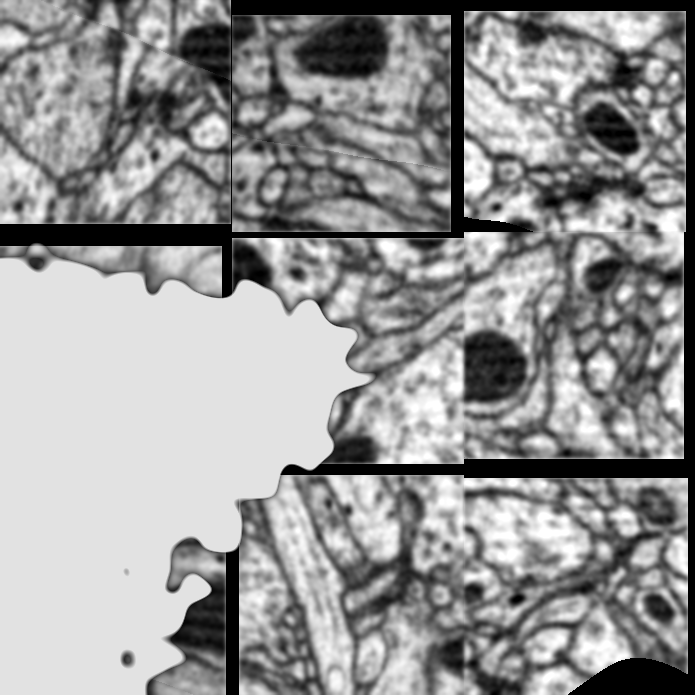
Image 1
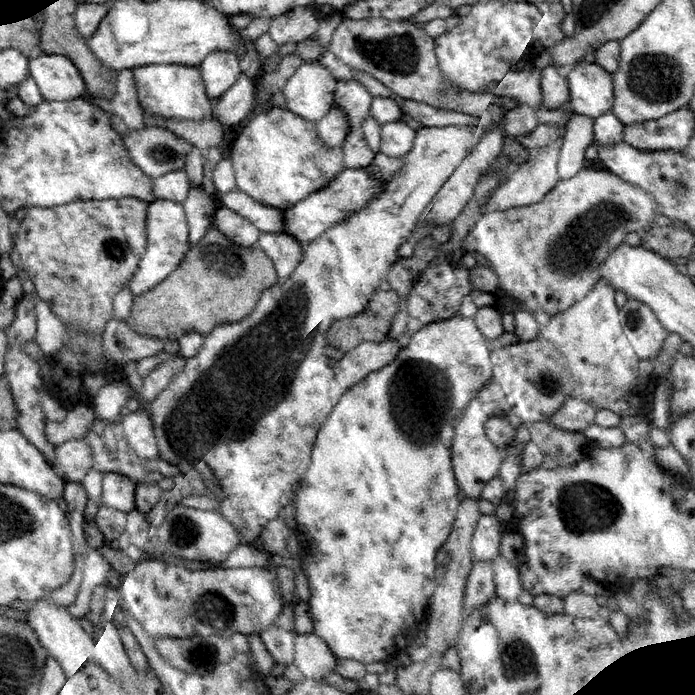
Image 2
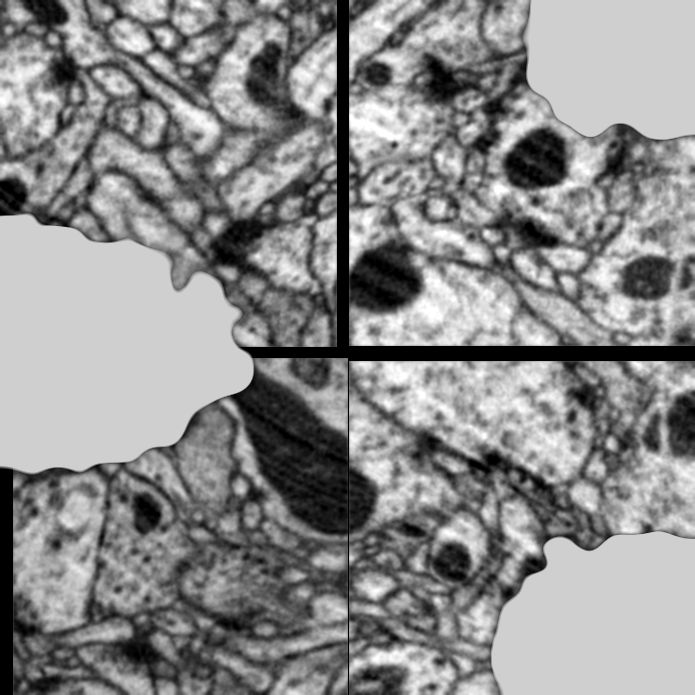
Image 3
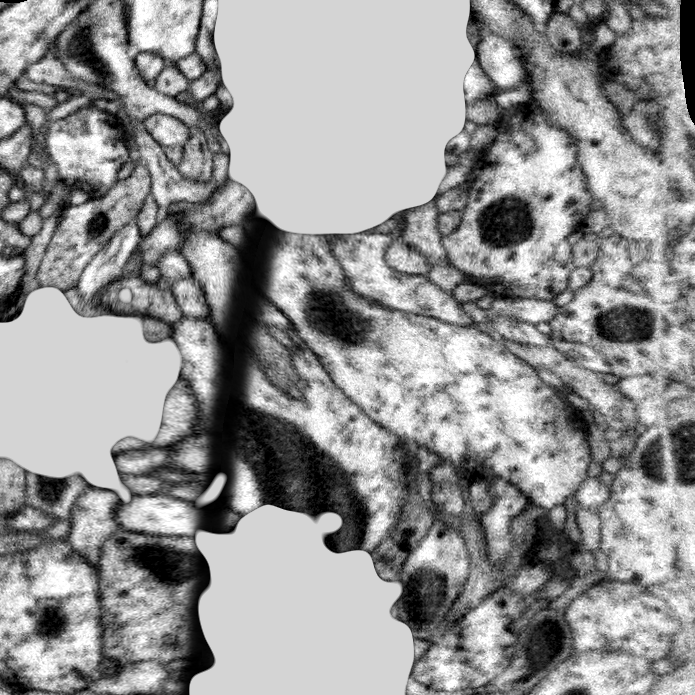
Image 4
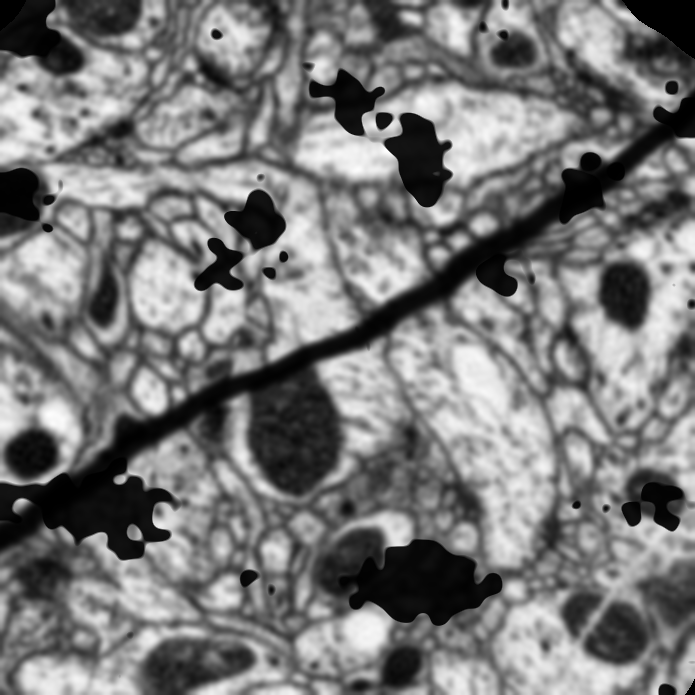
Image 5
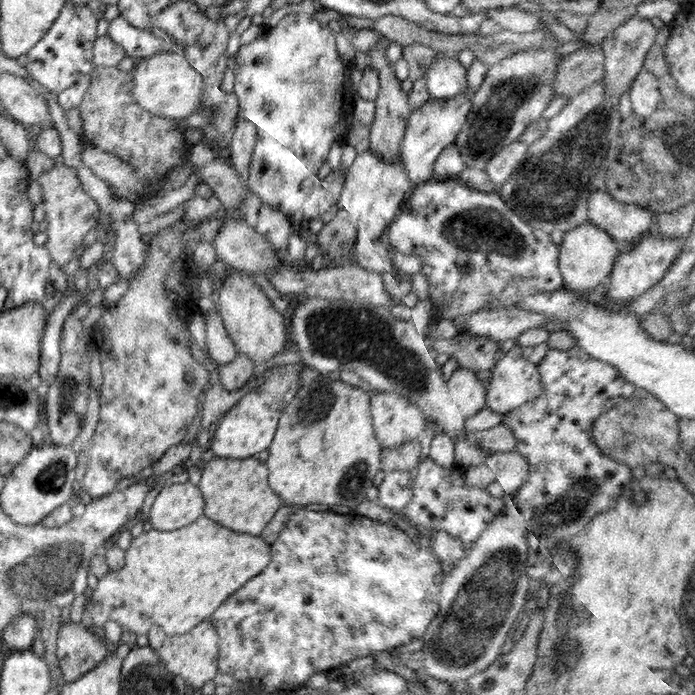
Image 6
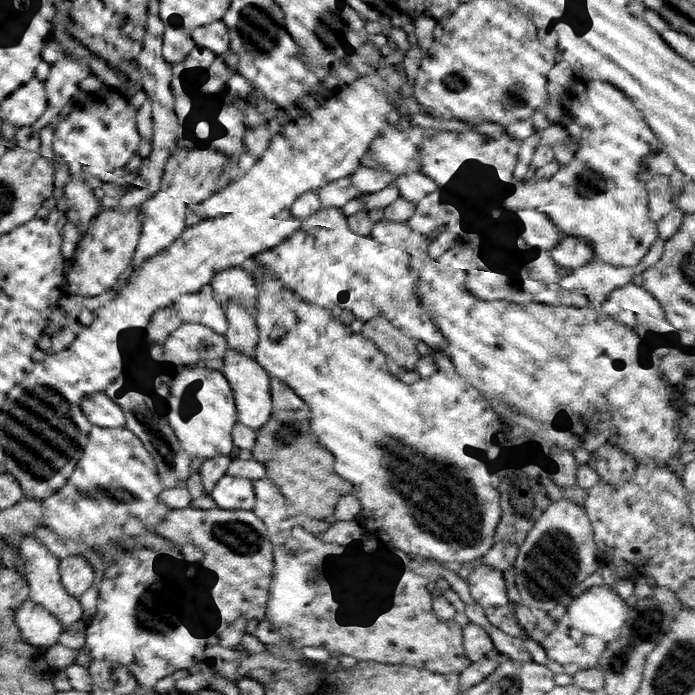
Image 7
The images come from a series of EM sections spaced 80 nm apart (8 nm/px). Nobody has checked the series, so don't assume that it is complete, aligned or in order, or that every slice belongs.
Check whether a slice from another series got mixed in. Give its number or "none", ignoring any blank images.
6

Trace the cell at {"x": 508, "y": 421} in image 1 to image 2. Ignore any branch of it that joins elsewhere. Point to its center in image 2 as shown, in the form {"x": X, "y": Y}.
{"x": 136, "y": 424}

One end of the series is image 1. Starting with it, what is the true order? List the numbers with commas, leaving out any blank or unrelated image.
1, 2, 3, 4, 5, 7

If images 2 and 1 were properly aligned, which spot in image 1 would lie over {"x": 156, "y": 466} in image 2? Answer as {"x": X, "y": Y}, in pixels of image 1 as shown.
{"x": 550, "y": 363}

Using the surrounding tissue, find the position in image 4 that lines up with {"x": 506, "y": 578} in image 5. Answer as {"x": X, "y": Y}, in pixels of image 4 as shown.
{"x": 573, "y": 497}

